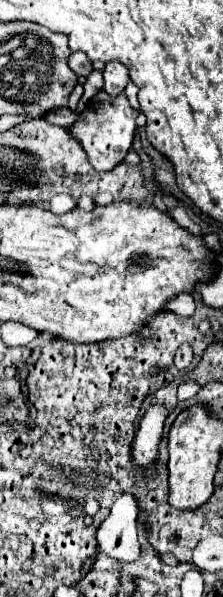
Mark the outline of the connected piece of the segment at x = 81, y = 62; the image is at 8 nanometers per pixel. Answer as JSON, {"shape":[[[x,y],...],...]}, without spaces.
{"shape":[[[72,53],[70,55],[70,67],[78,73],[78,75],[84,75],[84,77],[88,77],[90,75],[90,71],[92,71],[92,61],[84,55],[84,53]]]}

